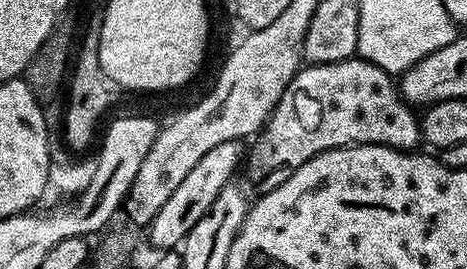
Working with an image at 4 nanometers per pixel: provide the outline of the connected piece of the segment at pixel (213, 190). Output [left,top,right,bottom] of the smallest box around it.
[147,140,247,251]

